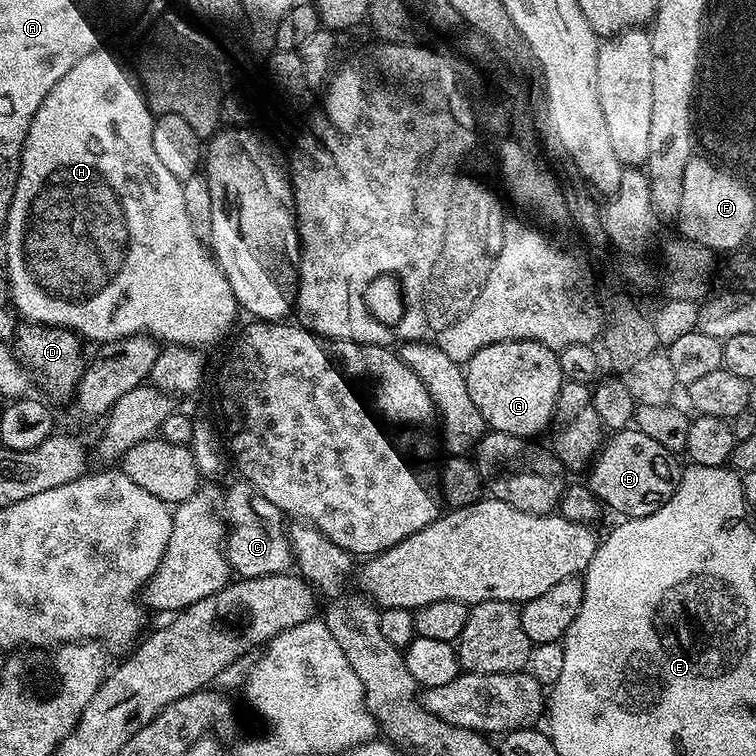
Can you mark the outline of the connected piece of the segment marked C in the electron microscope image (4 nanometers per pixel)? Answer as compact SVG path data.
M237 479L237 484L232 484L222 496L222 516L226 521L226 563L237 577L257 580L260 576L279 576L287 573L293 567L294 557L292 547L288 541L288 529L285 517L274 506L274 502L269 502L267 498L262 498L253 484L247 480Z

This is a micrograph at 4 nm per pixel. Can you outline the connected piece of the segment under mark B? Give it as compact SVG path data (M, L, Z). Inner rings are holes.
M634 426L613 432L604 441L600 453L587 469L586 483L605 509L613 508L624 518L654 514L674 494L678 468L672 465L673 453L667 452L654 438L642 434Z

